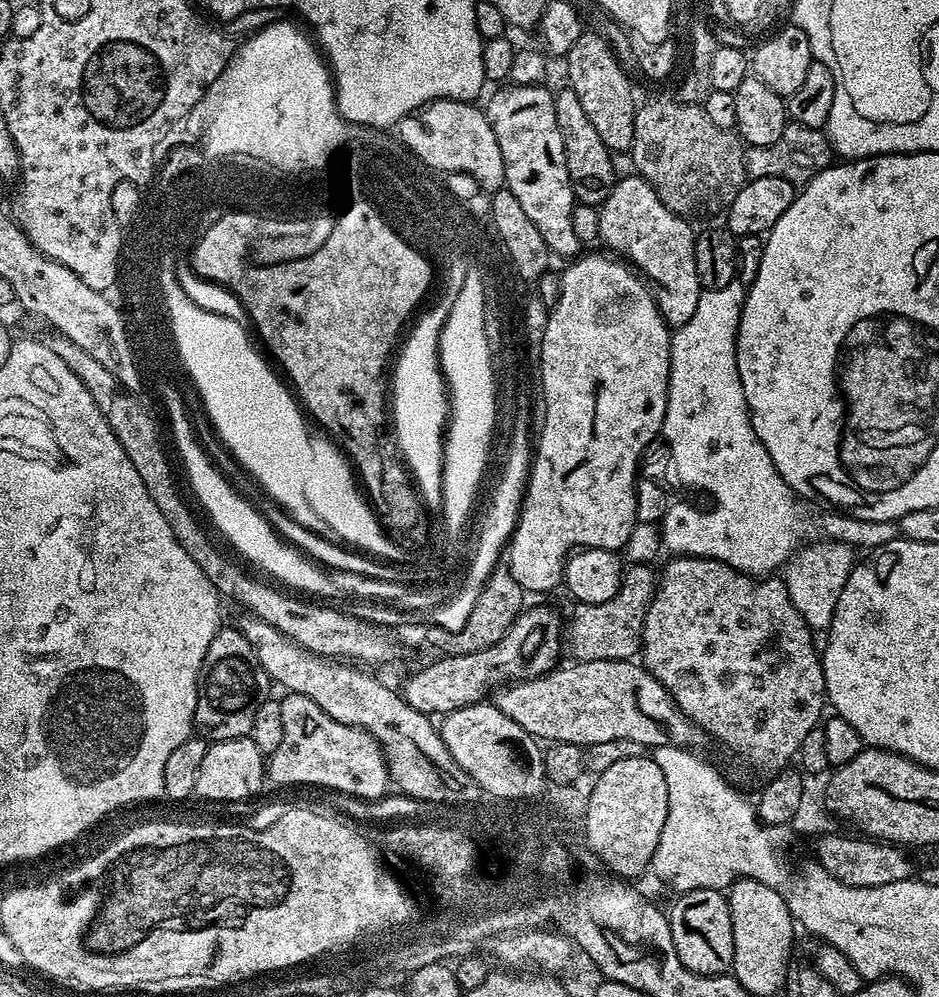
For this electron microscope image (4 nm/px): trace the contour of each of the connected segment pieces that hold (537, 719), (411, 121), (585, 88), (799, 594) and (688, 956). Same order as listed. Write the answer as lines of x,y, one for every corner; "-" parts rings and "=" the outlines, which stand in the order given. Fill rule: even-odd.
582,660
569,665
569,668
557,666
542,676
525,678
501,687
495,693
497,696
494,696
496,708
502,710
506,718
518,722
518,726
522,726
529,737
537,736
532,737
537,741
587,746
598,742
614,742
614,738
626,738
652,748
663,744
688,748
698,737
696,725
679,712
670,693
639,663
632,660
=
434,100
404,117
398,125
398,136
426,167
440,174
470,174
485,193
493,194
505,187
504,159
485,109
476,106
466,100
=
581,31
578,42
574,42
574,46
570,46
566,57
566,84
567,87
574,90
574,94
578,94
578,98
582,101
582,106
586,110
586,114
590,117
590,123
593,124
594,130
598,130
598,135
602,137
602,142
606,142
606,146
613,154
631,153
632,143
634,142
634,118
638,107
638,100
632,97
632,84
628,81
628,73
624,64
617,59
613,46
601,33
=
831,538
817,548
803,548
793,555
782,572
782,579
788,587
788,596
794,602
798,614
813,630
827,630
832,626
832,615
838,606
838,598
850,578
858,556
849,545
-
853,552
853,553
852,553
=
699,888
677,895
672,904
672,912
667,913
670,934
674,938
674,950
682,958
682,966
703,976
723,976
734,962
734,930
730,918
727,895
718,888

